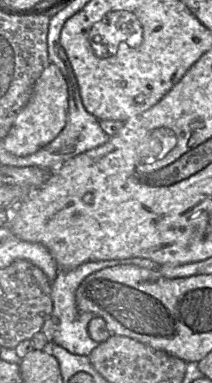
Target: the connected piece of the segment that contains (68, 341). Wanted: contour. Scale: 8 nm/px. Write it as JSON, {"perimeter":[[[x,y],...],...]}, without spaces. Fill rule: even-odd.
{"perimeter":[[[127,258],[115,260],[101,260],[86,262],[70,271],[59,271],[55,280],[51,283],[51,299],[53,302],[52,315],[58,318],[52,342],[66,349],[71,354],[88,356],[98,343],[92,340],[88,334],[88,323],[95,315],[89,312],[79,311],[76,306],[75,293],[80,283],[89,275],[102,270],[121,265],[134,265],[150,270],[159,270],[160,265],[150,259]]]}

